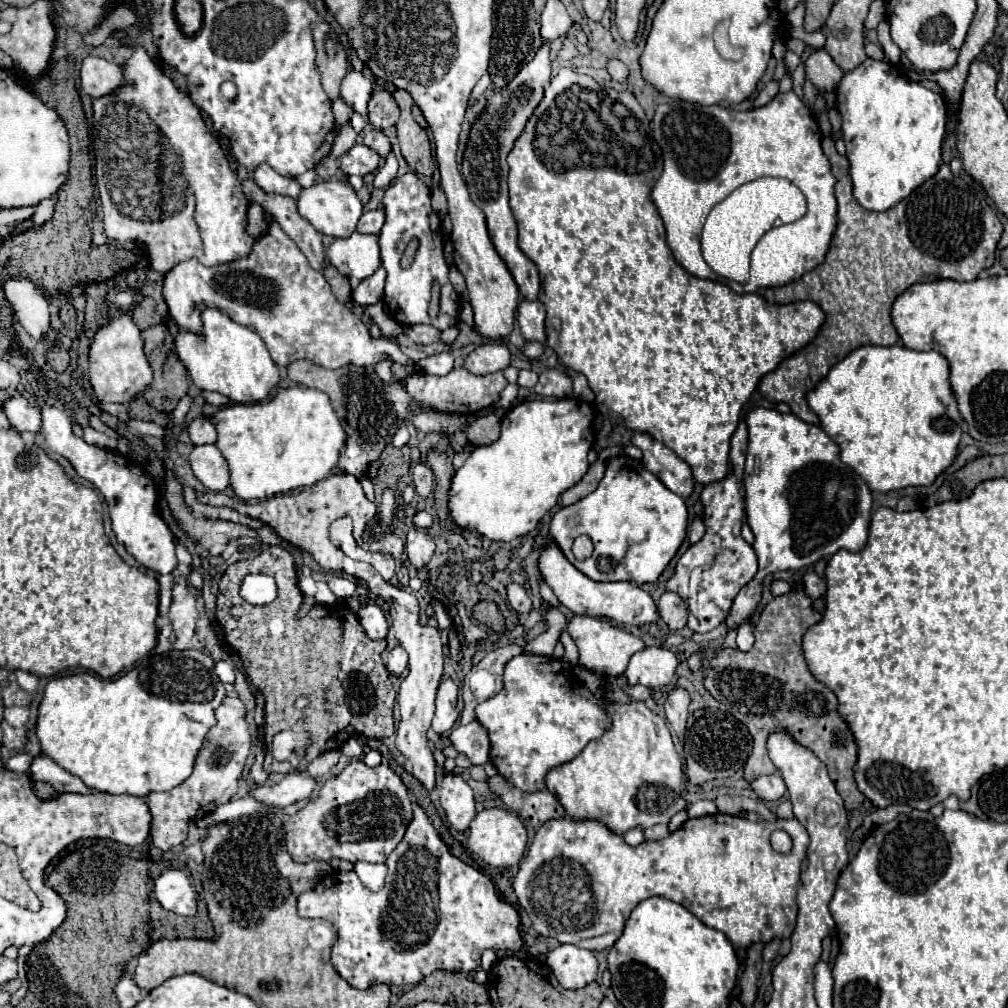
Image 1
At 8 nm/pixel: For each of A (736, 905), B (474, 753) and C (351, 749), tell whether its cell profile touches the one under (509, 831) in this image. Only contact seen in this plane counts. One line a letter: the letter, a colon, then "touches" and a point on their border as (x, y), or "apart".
A: touches (524, 853)
B: apart
C: apart

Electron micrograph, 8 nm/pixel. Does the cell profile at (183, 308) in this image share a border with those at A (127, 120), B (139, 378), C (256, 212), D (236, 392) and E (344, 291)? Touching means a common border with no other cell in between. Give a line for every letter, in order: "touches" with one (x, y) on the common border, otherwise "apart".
A: touches (209, 265)
B: apart
C: touches (266, 228)
D: touches (233, 321)
E: touches (332, 291)

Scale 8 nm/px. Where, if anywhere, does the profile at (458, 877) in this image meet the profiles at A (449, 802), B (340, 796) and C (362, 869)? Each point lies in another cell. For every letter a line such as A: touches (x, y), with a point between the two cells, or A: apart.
A: apart
B: touches (405, 829)
C: touches (368, 887)

